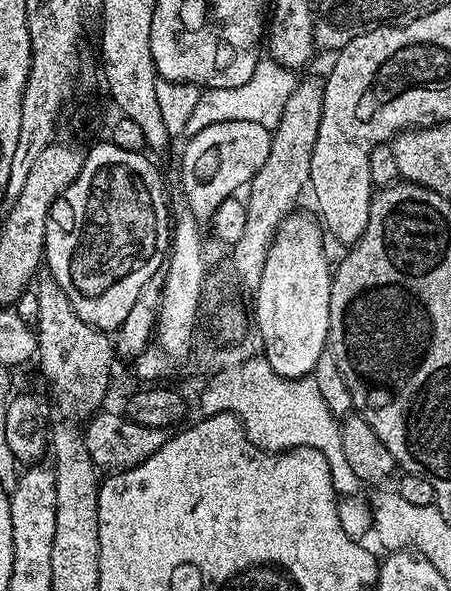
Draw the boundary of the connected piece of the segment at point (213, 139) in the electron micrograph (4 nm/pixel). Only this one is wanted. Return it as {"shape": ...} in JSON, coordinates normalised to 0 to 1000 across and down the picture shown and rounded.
{"shape":[[[501,203],[437,220],[410,240],[408,262],[399,267],[404,335],[421,345],[421,359],[430,359],[437,371],[466,372],[483,345],[539,323],[572,284],[590,277],[590,264],[599,264],[603,220],[548,203]]]}

